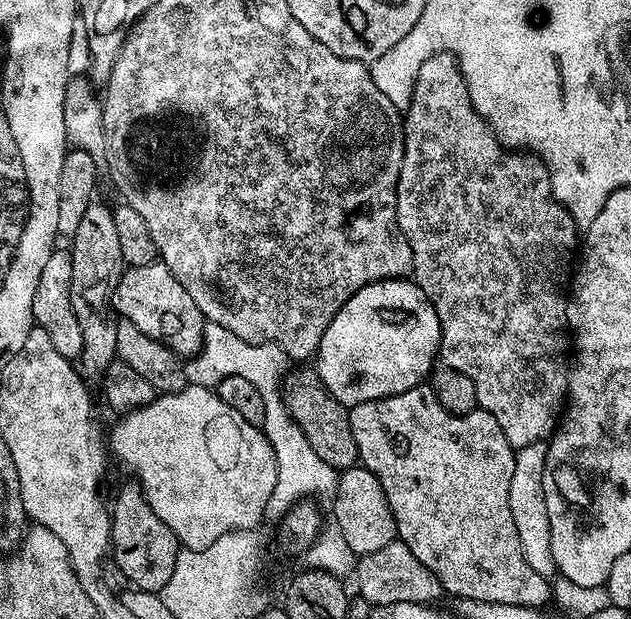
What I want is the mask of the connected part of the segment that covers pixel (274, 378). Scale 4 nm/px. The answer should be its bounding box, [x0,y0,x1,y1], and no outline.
[184,322,338,516]

